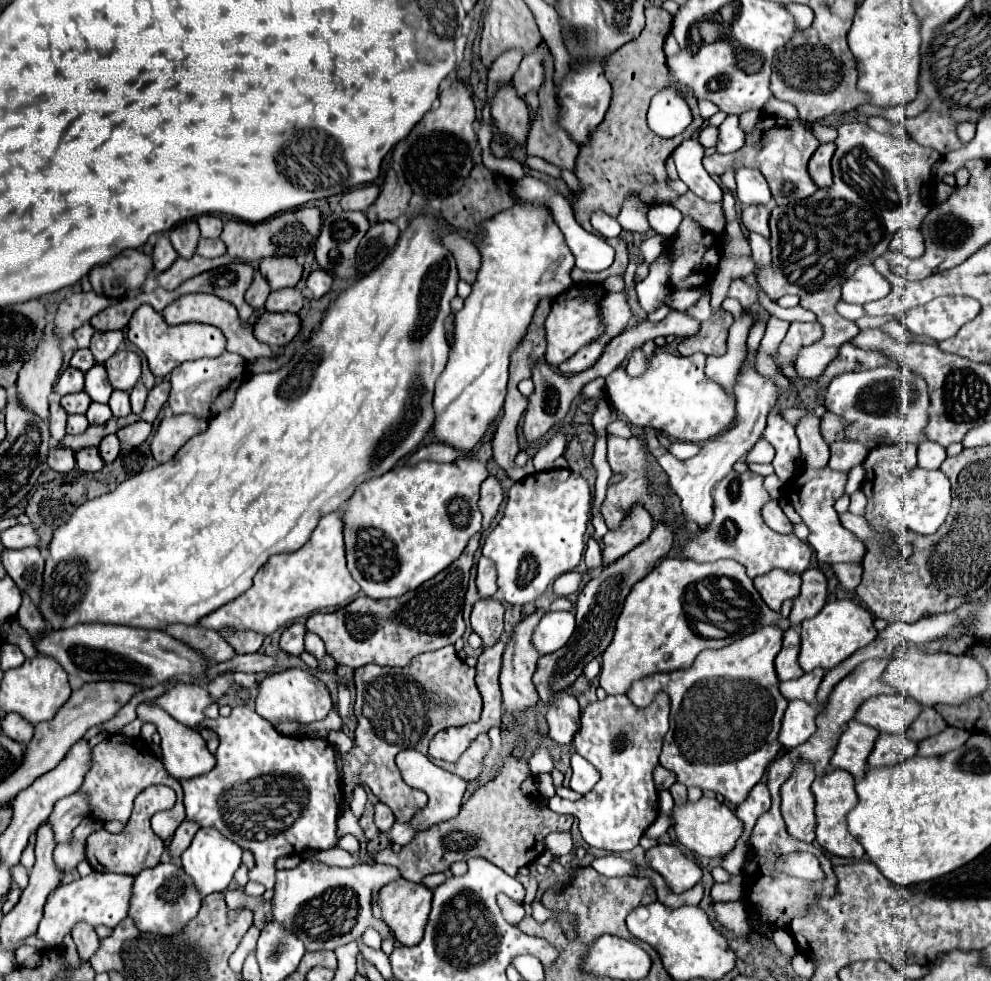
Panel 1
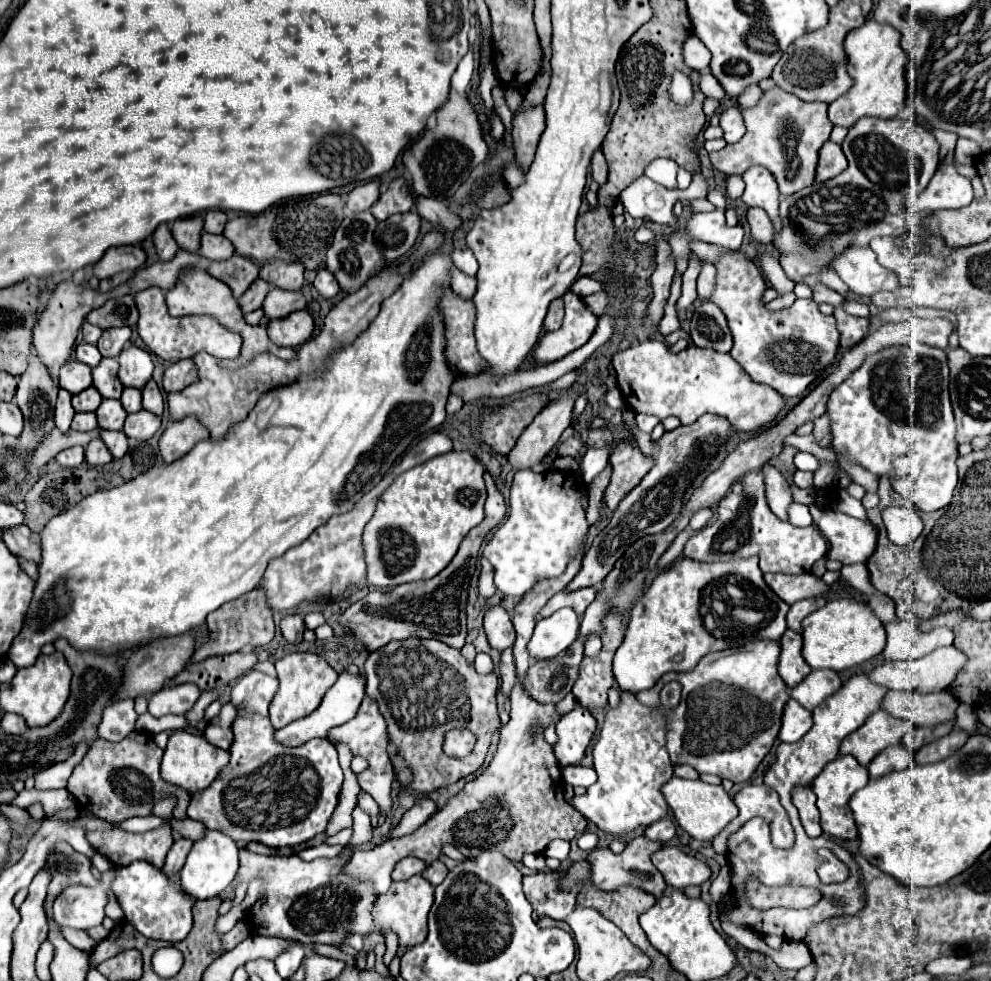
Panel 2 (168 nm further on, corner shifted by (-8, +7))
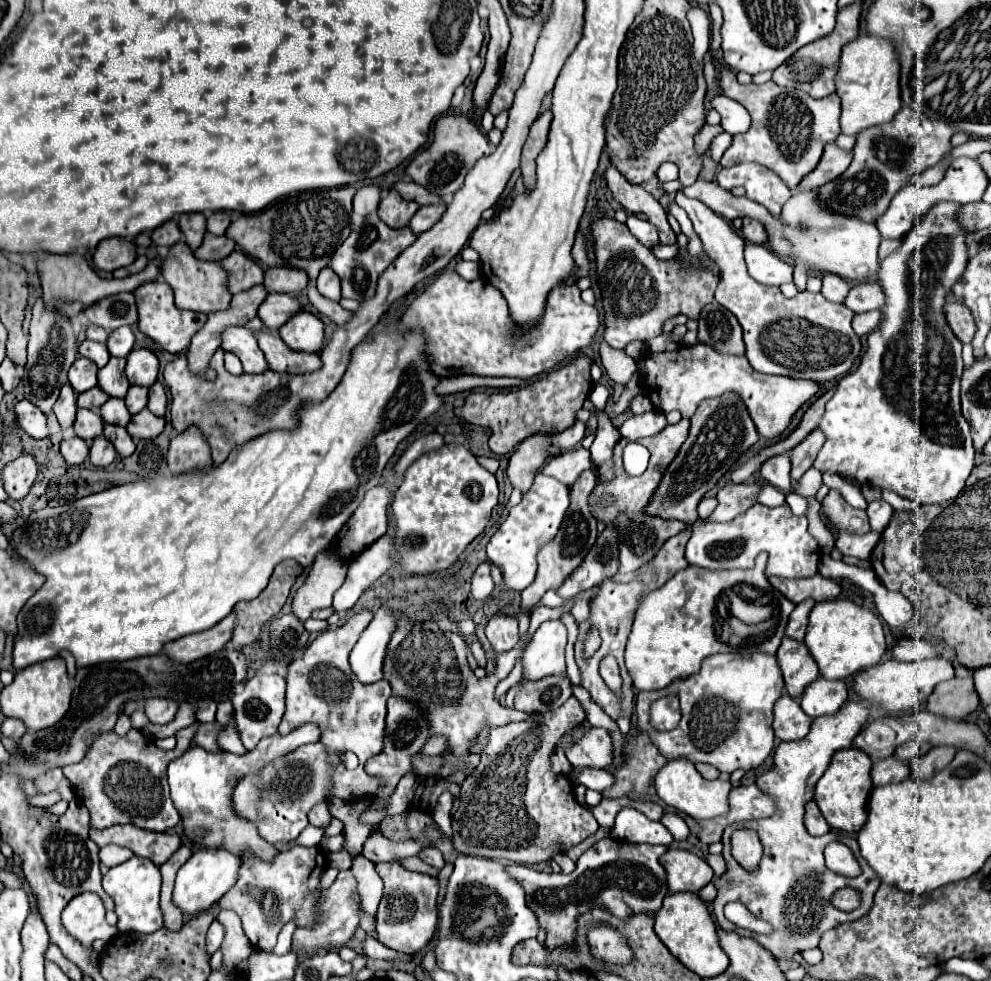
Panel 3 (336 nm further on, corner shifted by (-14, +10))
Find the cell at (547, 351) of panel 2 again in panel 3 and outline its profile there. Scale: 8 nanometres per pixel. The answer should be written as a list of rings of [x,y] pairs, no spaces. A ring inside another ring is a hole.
[[[444,270],[420,296],[416,296],[400,316],[400,332],[406,330],[420,330],[426,340],[426,362],[430,364],[430,370],[438,376],[460,376],[460,374],[478,374],[478,376],[512,376],[512,378],[522,378],[528,380],[538,374],[550,372],[554,366],[560,362],[576,356],[580,348],[588,346],[600,326],[598,320],[598,310],[594,306],[588,306],[580,298],[580,290],[572,286],[556,286],[550,290],[546,298],[546,310],[544,316],[540,318],[538,326],[532,330],[532,344],[528,346],[518,346],[516,342],[510,342],[510,336],[516,336],[516,324],[510,322],[508,314],[508,302],[496,290],[492,284],[484,284],[482,280],[464,280],[456,272]]]

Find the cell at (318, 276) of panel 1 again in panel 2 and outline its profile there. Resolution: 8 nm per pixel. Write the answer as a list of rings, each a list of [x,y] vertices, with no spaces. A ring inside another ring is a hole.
[[[320,269],[320,271],[318,271],[318,275],[316,275],[316,279],[314,279],[314,287],[318,289],[318,293],[320,293],[324,299],[334,299],[334,297],[338,295],[338,291],[340,291],[338,281],[336,281],[334,275],[332,275],[330,271],[326,271],[326,269]]]

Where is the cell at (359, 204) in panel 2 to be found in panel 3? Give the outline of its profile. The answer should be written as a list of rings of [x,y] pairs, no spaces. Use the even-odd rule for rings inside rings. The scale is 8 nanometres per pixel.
[[[364,186],[354,196],[354,212],[360,216],[368,216],[370,212],[376,212],[378,202],[380,202],[380,188]]]

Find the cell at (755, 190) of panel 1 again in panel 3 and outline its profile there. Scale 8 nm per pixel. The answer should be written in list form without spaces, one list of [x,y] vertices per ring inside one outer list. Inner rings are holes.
[[[736,164],[732,168],[720,168],[716,180],[726,190],[742,186],[746,196],[770,210],[770,214],[780,214],[784,202],[792,196],[790,188],[772,170],[760,164]]]

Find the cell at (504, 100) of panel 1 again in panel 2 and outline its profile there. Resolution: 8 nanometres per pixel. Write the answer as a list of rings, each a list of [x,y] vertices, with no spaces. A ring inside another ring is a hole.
[[[532,105],[518,109],[512,119],[512,137],[516,145],[516,161],[526,169],[534,161],[536,145],[544,133],[544,107]]]

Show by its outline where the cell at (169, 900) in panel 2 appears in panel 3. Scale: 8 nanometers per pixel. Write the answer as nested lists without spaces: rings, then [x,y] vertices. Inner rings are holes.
[[[132,856],[124,864],[118,864],[104,874],[102,886],[104,886],[106,894],[114,900],[114,912],[118,914],[118,932],[120,934],[126,934],[126,932],[150,934],[164,926],[160,906],[158,906],[160,884],[162,884],[162,878],[160,878],[158,866],[140,856]]]

